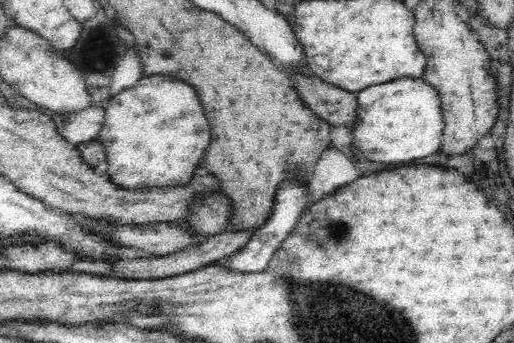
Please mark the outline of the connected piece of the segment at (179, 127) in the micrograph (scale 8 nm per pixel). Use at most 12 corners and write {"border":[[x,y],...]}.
{"border":[[145,75],[76,143],[126,189],[192,179],[210,145],[192,85]]}

